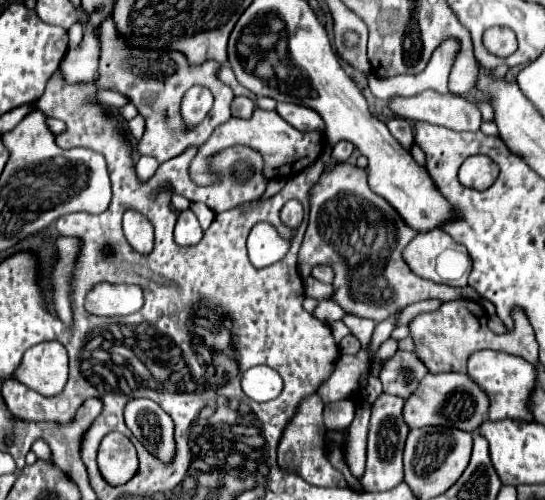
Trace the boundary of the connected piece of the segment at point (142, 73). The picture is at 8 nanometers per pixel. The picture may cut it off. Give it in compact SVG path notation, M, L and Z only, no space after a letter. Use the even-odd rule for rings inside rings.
M112 19L102 23L102 55L100 55L100 69L98 69L98 85L102 89L118 89L120 93L128 95L130 103L136 105L138 113L146 119L146 133L142 137L142 147L138 151L142 155L152 155L160 163L180 155L188 145L202 145L212 131L230 119L230 103L234 99L232 89L218 79L220 63L210 61L204 65L188 65L184 55L178 51L142 51L142 49L128 49L118 39ZM204 85L214 95L214 107L206 115L202 123L192 129L186 129L182 115L180 115L180 101L184 93L194 87Z

